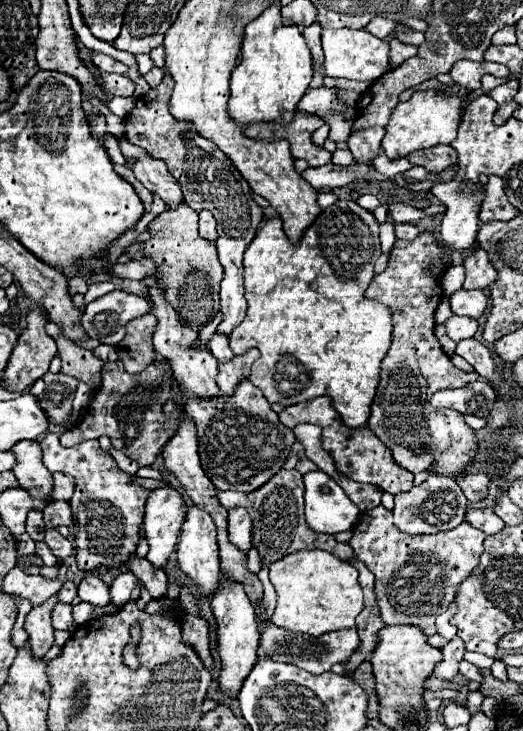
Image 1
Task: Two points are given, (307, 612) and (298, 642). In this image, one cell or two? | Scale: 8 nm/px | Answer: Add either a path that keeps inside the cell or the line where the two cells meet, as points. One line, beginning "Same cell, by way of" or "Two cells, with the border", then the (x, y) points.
Two cells, with the border (271, 621), (282, 629), (305, 633), (317, 638), (326, 633), (355, 628)

